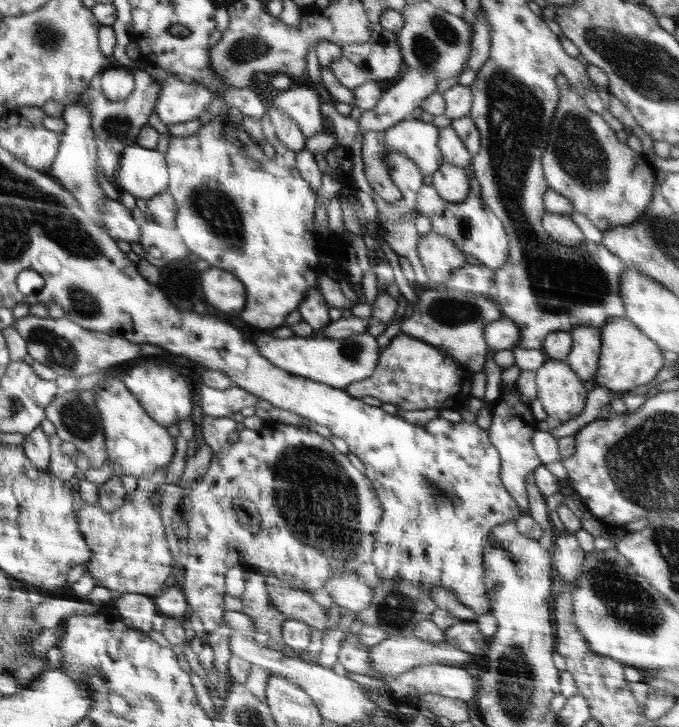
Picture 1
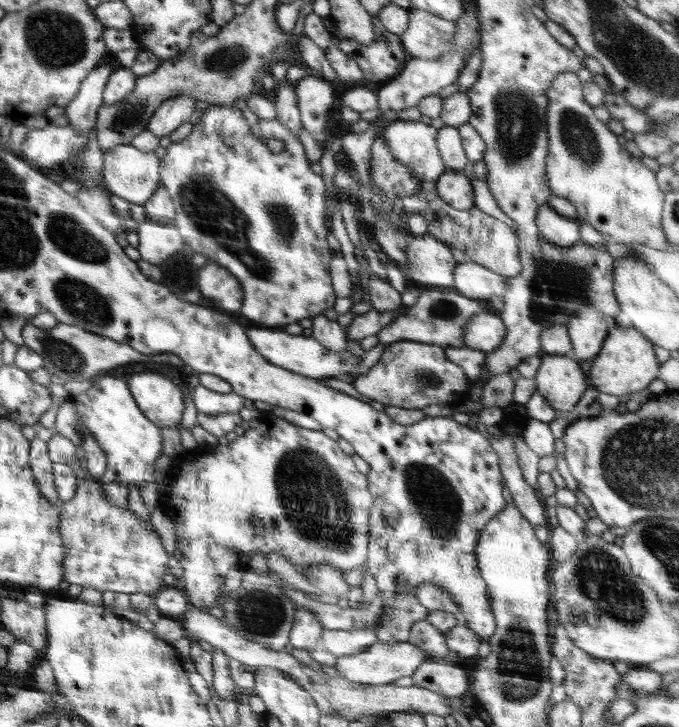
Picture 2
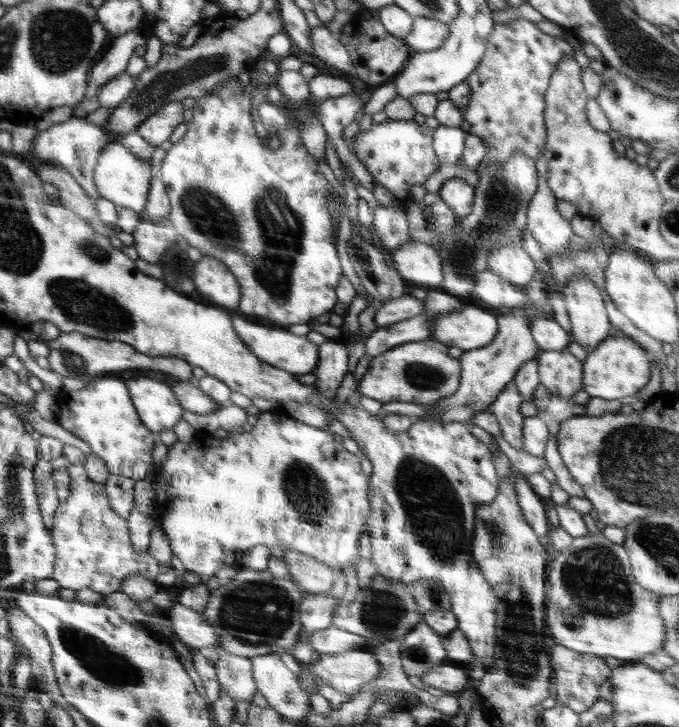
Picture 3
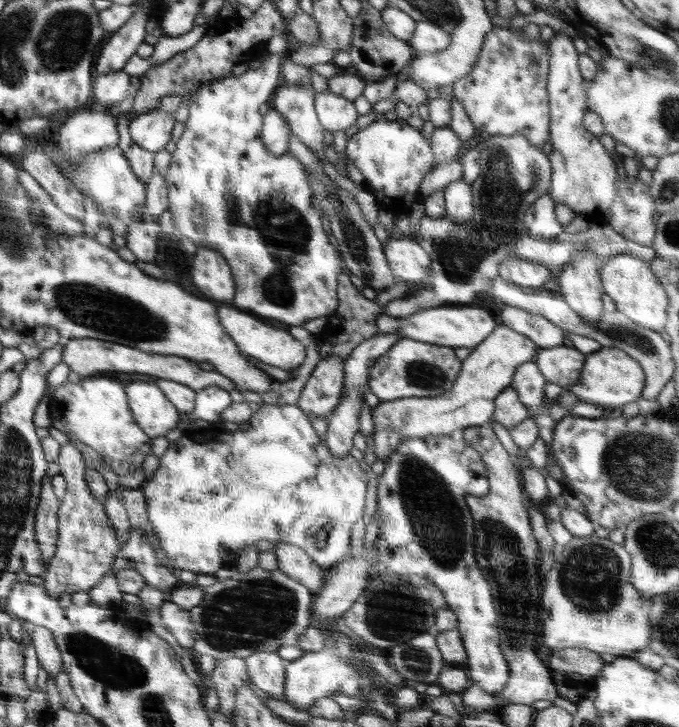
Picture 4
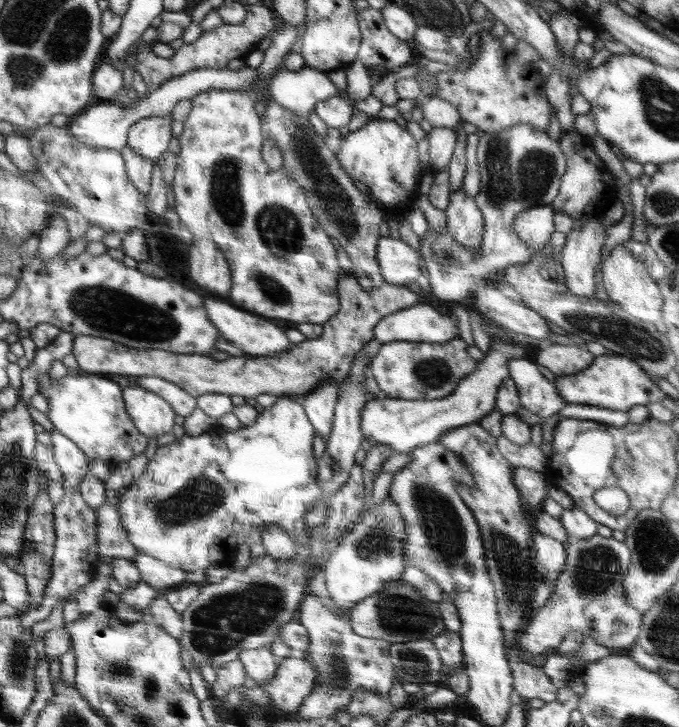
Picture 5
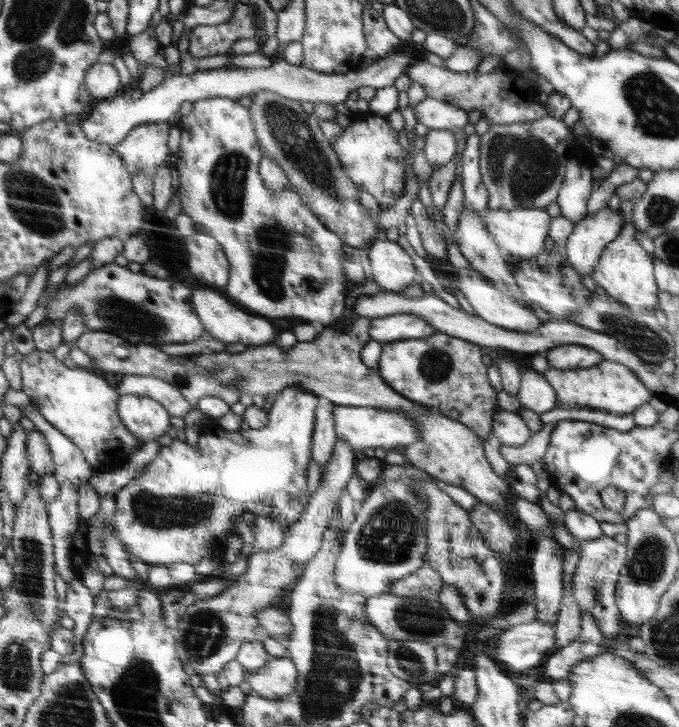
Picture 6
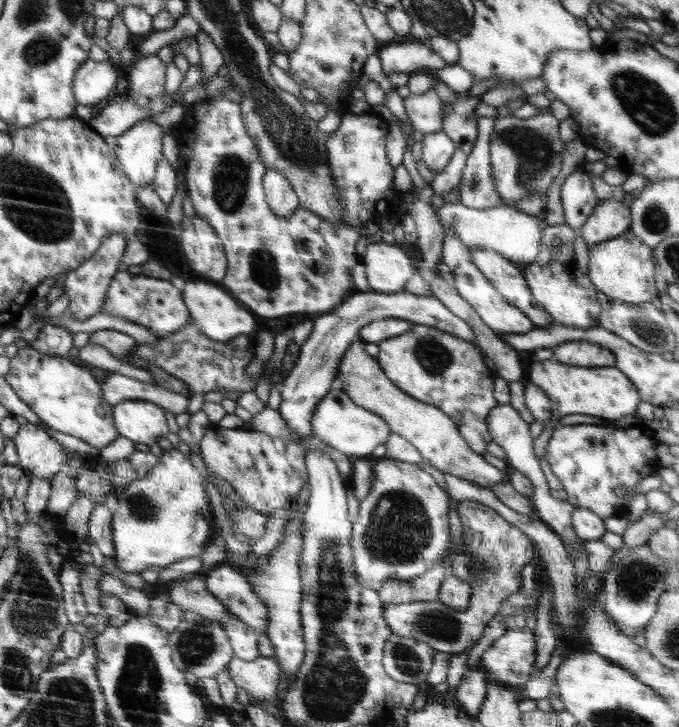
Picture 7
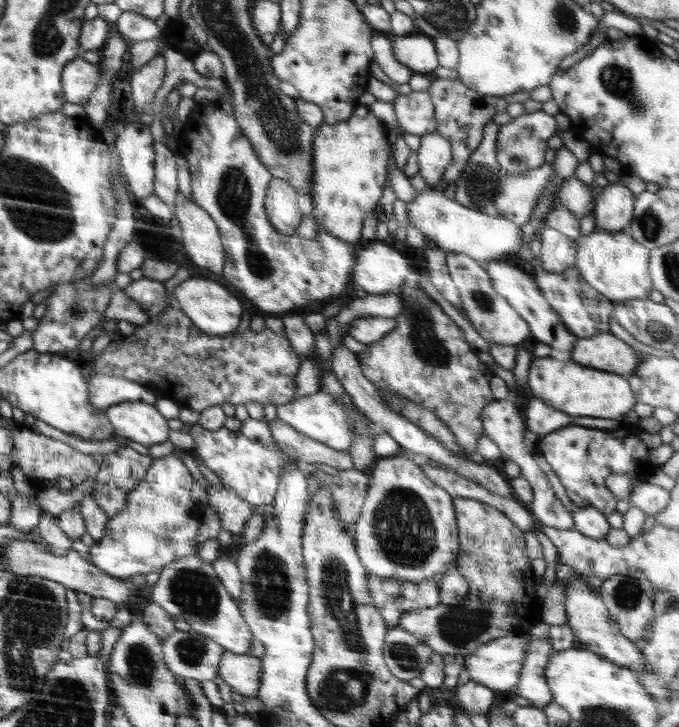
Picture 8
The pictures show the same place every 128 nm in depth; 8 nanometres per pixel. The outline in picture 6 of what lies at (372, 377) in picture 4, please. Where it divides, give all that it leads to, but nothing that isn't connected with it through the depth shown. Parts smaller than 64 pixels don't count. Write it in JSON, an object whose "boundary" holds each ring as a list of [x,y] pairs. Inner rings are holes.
{"boundary":[[[436,331],[426,338],[383,343],[379,375],[404,398],[434,407],[440,413],[472,429],[483,444],[492,431],[497,393],[490,385],[481,347]]]}

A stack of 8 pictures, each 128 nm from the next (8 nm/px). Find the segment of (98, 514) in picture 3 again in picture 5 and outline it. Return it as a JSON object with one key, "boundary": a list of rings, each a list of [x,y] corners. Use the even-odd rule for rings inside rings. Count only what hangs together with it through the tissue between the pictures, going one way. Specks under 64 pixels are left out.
{"boundary":[[[56,429],[49,433],[52,443],[53,457],[59,469],[62,471],[63,497],[58,504],[55,504],[55,551],[52,558],[52,576],[46,590],[44,590],[44,600],[38,610],[29,612],[28,616],[22,616],[24,627],[32,627],[35,623],[47,619],[53,609],[58,605],[58,601],[73,598],[78,589],[92,582],[100,565],[100,556],[97,543],[96,511],[90,508],[82,498],[79,484],[90,472],[88,469],[89,458],[82,452],[82,449],[64,436]]]}

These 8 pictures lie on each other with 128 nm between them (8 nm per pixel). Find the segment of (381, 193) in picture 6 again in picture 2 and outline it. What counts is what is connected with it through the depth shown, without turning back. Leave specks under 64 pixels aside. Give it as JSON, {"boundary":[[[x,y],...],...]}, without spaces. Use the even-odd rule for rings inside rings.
{"boundary":[[[394,121],[382,131],[386,148],[421,182],[436,180],[446,171],[436,146],[438,130],[424,122]]]}

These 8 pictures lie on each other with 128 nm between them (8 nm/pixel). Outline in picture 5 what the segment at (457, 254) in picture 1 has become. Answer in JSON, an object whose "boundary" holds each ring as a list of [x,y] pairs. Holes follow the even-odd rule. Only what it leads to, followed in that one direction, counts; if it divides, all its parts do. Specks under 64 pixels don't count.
{"boundary":[[[379,237],[376,258],[380,265],[381,276],[384,282],[404,286],[410,280],[416,280],[421,275],[420,267],[418,266],[420,257],[419,252],[402,241],[402,239]]]}

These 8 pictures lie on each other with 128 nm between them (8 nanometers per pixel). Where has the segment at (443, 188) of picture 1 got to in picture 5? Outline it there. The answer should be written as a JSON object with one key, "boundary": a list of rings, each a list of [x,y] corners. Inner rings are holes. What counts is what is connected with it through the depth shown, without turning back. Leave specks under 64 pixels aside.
{"boundary":[[[458,189],[457,192],[451,192],[445,208],[450,236],[469,249],[477,249],[484,237],[485,219],[479,207],[474,197]]]}

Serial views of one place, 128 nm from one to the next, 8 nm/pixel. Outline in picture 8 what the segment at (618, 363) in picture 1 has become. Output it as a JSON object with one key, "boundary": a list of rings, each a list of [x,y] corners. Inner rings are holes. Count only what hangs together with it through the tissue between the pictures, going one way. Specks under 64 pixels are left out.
{"boundary":[[[553,355],[532,361],[527,383],[531,394],[552,405],[557,411],[575,416],[618,419],[637,403],[626,376],[587,368]]]}

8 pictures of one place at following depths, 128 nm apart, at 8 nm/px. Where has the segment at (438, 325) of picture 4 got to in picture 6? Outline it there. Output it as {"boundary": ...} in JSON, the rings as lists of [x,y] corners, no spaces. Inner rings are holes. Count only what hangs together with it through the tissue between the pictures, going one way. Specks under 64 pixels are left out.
{"boundary":[[[402,313],[372,319],[369,338],[381,343],[389,341],[426,338],[436,333],[435,328],[412,313]]]}

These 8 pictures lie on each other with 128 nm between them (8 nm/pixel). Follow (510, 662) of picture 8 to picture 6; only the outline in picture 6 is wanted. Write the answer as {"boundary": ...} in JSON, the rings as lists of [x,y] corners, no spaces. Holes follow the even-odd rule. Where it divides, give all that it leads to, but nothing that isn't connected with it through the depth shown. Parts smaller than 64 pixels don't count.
{"boundary":[[[534,620],[506,630],[494,644],[496,661],[506,670],[519,675],[539,666],[555,645],[555,626]]]}

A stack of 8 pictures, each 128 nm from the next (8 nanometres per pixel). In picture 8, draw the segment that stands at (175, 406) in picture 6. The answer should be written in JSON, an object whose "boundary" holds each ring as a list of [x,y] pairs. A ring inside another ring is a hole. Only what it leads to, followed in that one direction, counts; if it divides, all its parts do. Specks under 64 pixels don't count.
{"boundary":[[[91,374],[88,384],[91,385],[91,405],[103,411],[124,401],[144,401],[154,405],[158,398],[143,384],[128,379]]]}

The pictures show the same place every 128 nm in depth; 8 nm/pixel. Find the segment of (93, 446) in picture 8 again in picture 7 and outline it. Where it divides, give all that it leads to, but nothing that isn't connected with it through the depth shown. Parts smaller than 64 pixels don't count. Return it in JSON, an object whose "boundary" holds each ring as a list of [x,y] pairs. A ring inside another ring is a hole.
{"boundary":[[[42,422],[38,425],[53,439],[60,442],[66,449],[76,451],[76,453],[78,453],[82,459],[99,455],[102,456],[107,463],[113,463],[130,457],[130,455],[132,455],[132,453],[134,453],[136,450],[135,443],[121,434],[118,434],[118,438],[116,438],[116,440],[113,440],[110,444],[108,444],[108,446],[105,446],[97,452],[96,448],[92,448],[90,444],[86,444],[86,442],[80,440],[80,438],[76,438],[75,436],[70,436],[70,434],[64,434],[64,432],[51,429]]]}

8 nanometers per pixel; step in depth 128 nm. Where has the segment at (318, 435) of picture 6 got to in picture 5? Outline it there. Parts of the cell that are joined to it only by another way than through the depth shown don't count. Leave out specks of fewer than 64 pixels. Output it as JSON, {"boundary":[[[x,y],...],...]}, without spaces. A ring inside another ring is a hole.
{"boundary":[[[326,381],[300,398],[315,432],[326,441],[332,430],[337,393],[337,384],[334,381]]]}

